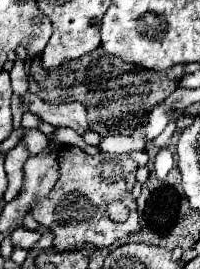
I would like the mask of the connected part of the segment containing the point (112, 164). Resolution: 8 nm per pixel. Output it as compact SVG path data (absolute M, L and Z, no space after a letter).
M65 147L61 151L61 177L57 185L53 187L53 193L49 193L49 197L45 197L45 201L41 201L41 205L37 205L37 209L33 209L31 213L39 225L51 229L51 233L55 235L53 249L75 251L83 243L91 243L97 249L103 249L119 241L121 239L117 237L121 235L119 225L113 223L107 215L107 205L113 199L123 201L131 209L125 235L139 233L141 217L137 213L137 203L131 197L131 189L137 183L137 179L133 179L137 169L139 169L137 161L133 161L127 153L125 155L101 153L101 155L91 157L79 147Z

